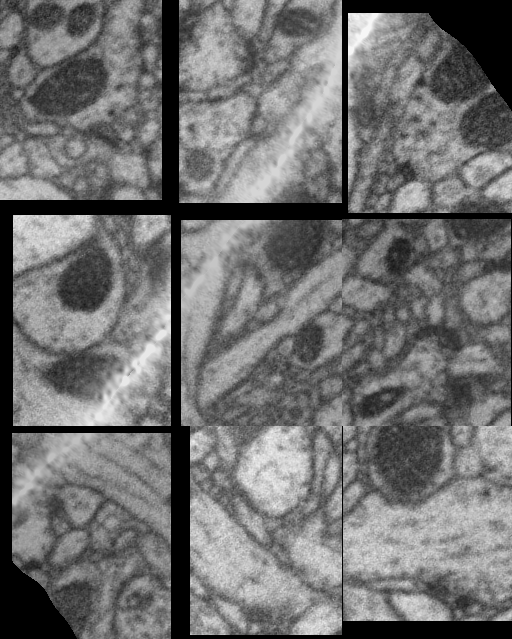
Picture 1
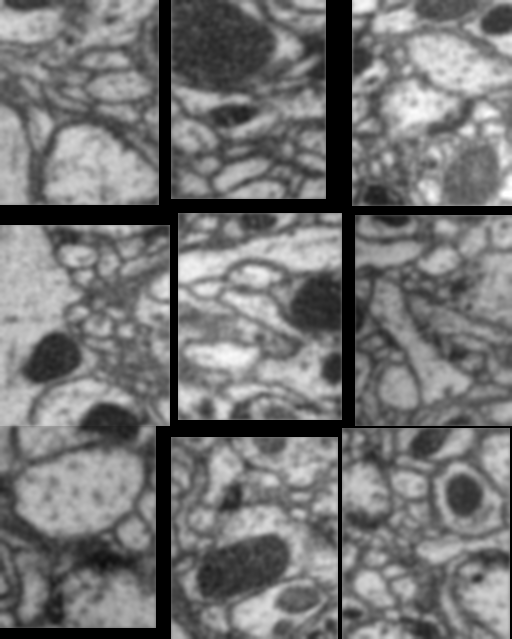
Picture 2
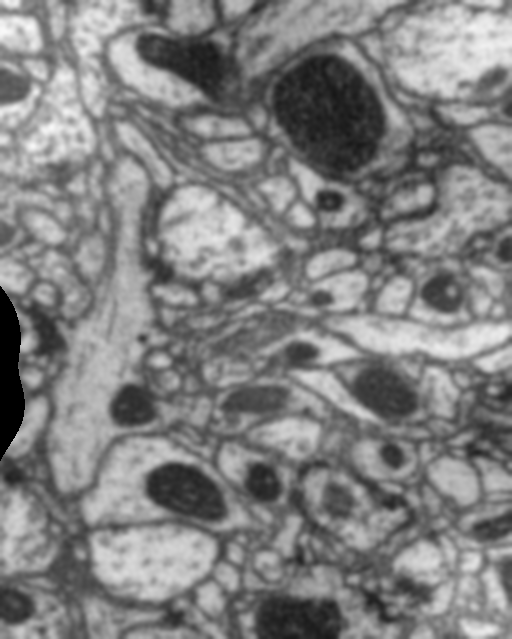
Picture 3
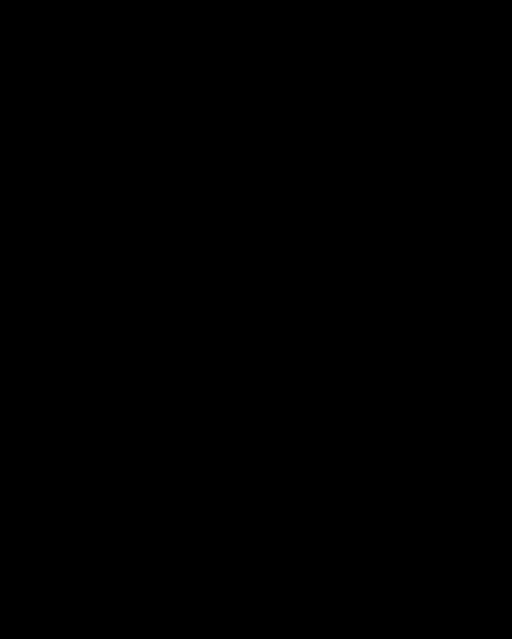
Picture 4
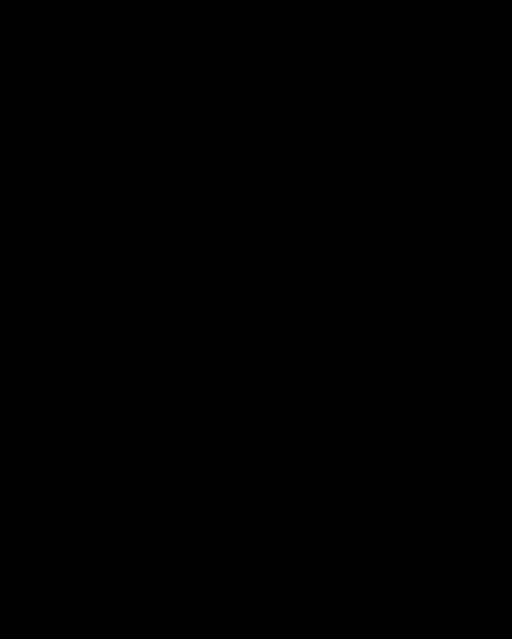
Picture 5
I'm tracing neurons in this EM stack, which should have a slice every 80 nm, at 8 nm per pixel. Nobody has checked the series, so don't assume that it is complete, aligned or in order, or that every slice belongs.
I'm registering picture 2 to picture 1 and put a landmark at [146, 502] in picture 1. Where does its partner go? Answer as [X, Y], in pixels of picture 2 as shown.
[14, 256]

